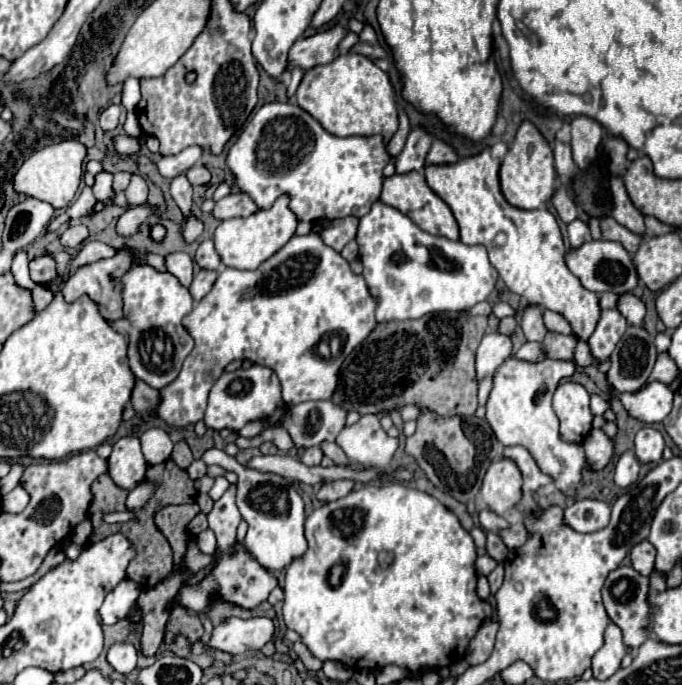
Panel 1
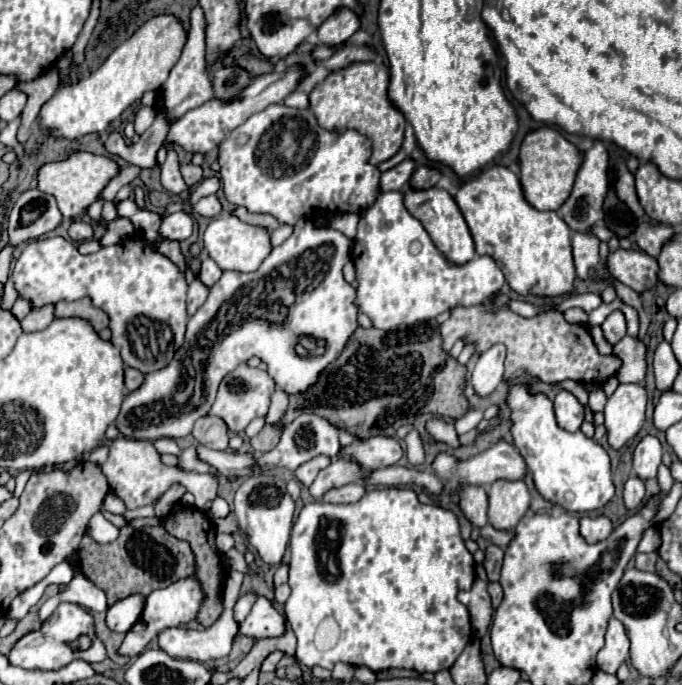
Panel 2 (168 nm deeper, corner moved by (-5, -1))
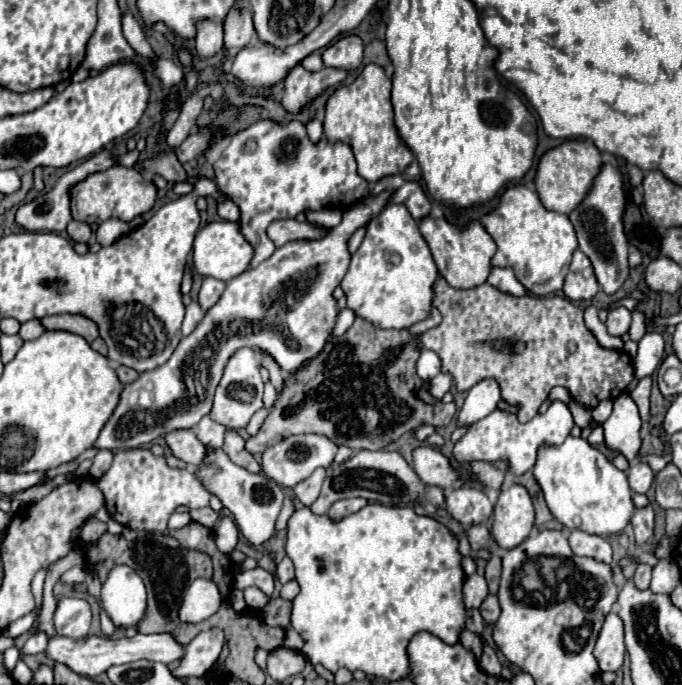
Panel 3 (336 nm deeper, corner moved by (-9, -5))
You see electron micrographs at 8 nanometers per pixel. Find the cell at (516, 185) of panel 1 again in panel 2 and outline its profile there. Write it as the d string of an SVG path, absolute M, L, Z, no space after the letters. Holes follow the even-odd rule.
M540 128L530 132L520 146L520 182L526 200L538 210L558 210L572 192L576 172L582 164L582 152L558 130Z

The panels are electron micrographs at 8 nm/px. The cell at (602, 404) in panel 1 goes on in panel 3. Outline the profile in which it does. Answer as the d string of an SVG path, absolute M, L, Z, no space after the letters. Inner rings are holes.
M602 400L598 406L592 408L592 418L602 424L610 416L610 412L612 412L612 400Z

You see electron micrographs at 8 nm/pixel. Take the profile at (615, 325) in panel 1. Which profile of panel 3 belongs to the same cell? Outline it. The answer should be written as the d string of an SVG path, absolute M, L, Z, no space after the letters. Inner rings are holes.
M616 308L616 310L608 312L606 328L612 336L624 336L630 328L630 312L626 308Z

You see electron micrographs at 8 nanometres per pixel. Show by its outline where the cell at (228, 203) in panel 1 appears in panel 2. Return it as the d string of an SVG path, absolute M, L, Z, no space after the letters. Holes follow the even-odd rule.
M236 208L234 214L236 214L240 220L244 220L246 224L260 226L260 228L264 228L264 230L268 230L268 232L272 232L272 230L276 230L276 228L280 226L280 222L278 222L276 218L272 218L272 216L268 216L268 214L250 214L250 212L244 212L244 208Z

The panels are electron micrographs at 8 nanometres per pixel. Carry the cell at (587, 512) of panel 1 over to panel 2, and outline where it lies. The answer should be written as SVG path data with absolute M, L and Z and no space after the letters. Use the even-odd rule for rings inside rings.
M598 516L598 518L580 518L580 536L588 542L588 544L596 544L602 542L610 536L612 532L612 524L608 518Z

